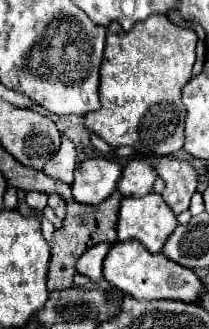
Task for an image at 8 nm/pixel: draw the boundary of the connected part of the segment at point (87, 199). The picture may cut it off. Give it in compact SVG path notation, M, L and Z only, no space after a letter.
M90 157L76 167L72 181L72 197L82 205L98 205L104 201L120 181L122 167L104 157Z

